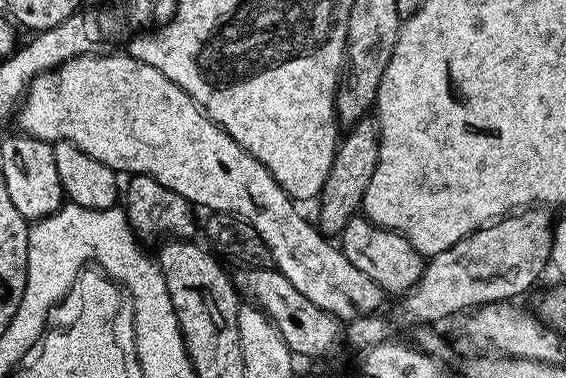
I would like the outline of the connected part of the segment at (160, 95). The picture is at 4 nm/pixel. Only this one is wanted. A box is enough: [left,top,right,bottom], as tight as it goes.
[17,54,384,322]

